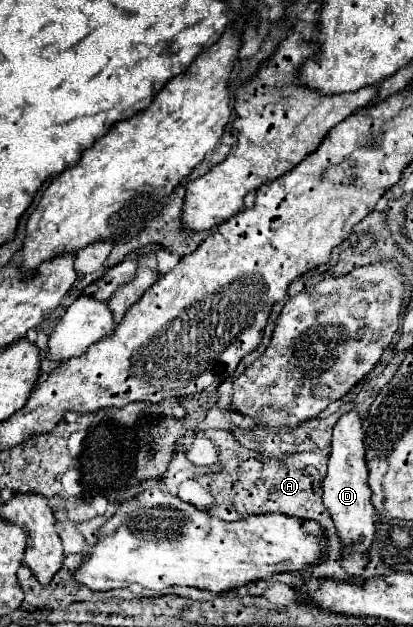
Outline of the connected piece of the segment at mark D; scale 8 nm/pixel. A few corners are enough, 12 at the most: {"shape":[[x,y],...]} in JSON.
{"shape":[[344,414],[332,436],[324,506],[342,568],[360,578],[376,532],[364,430]]}

